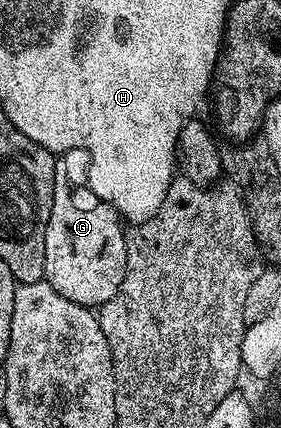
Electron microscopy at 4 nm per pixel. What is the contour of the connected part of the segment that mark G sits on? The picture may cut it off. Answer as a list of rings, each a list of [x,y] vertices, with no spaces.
[[[64,173],[57,174],[54,205],[46,225],[46,269],[44,279],[66,301],[98,309],[122,285],[126,273],[126,231],[111,203],[104,203],[86,185],[71,183]]]

